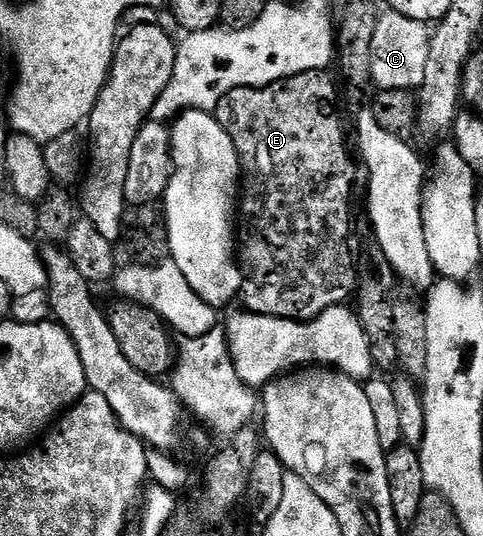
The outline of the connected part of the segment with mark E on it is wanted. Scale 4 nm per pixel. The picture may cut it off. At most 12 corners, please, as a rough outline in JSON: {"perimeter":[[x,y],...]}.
{"perimeter":[[337,83],[236,87],[239,299],[314,319],[355,291]]}

